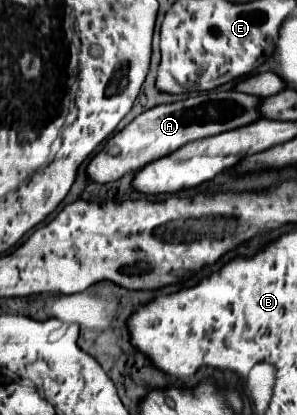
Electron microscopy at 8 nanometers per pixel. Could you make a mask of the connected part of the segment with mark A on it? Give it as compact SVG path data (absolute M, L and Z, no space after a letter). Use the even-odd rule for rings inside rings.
M203 92L199 96L171 102L171 104L159 104L151 110L145 110L139 114L131 124L127 124L121 132L113 134L111 144L121 148L119 156L107 156L103 150L95 154L87 166L87 178L91 182L107 184L123 178L129 172L141 170L145 164L169 156L183 144L191 140L199 140L205 136L215 136L245 124L251 124L253 118L253 106L257 106L257 98L241 92Z

